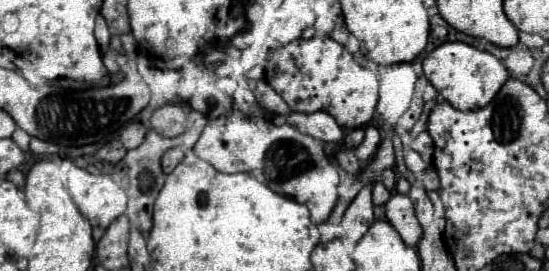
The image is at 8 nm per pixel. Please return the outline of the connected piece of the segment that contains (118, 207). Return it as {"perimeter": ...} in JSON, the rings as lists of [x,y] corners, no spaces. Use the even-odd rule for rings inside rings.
{"perimeter":[[[72,168],[68,174],[68,190],[80,212],[102,228],[108,228],[126,212],[126,192],[108,174],[90,174],[84,168]]]}

